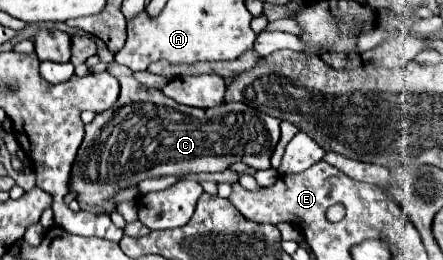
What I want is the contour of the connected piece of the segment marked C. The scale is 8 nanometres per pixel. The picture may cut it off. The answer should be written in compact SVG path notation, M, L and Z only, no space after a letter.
M112 62L108 64L106 72L114 74L114 78L118 78L120 82L120 96L118 96L118 106L106 110L106 112L98 112L96 118L86 126L86 136L84 136L84 142L80 144L78 148L78 154L76 154L76 160L74 160L74 166L72 166L72 172L70 172L70 192L76 194L76 200L80 204L88 204L88 206L102 206L106 214L112 214L116 210L116 204L114 204L114 196L122 190L122 188L128 188L128 186L136 186L140 184L142 180L148 180L148 178L160 178L160 176L174 176L174 174L190 174L190 172L222 172L226 168L230 168L230 164L236 164L236 162L244 162L256 170L266 170L270 168L270 156L274 152L274 146L278 144L278 138L280 138L280 120L274 118L274 116L268 116L264 112L258 112L242 102L222 102L220 106L216 108L192 108L192 106L182 106L178 102L174 102L172 98L164 96L160 90L154 90L154 88L148 88L144 84L140 84L134 76L132 76L132 70L118 64L118 62Z

